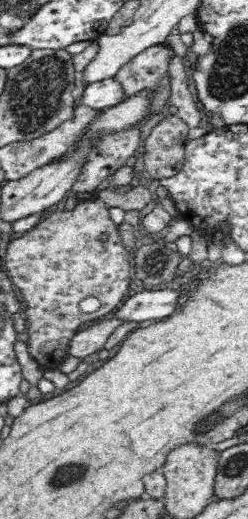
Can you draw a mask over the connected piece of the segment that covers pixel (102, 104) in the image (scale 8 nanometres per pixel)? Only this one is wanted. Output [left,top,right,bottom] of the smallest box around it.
[73,78,123,110]

